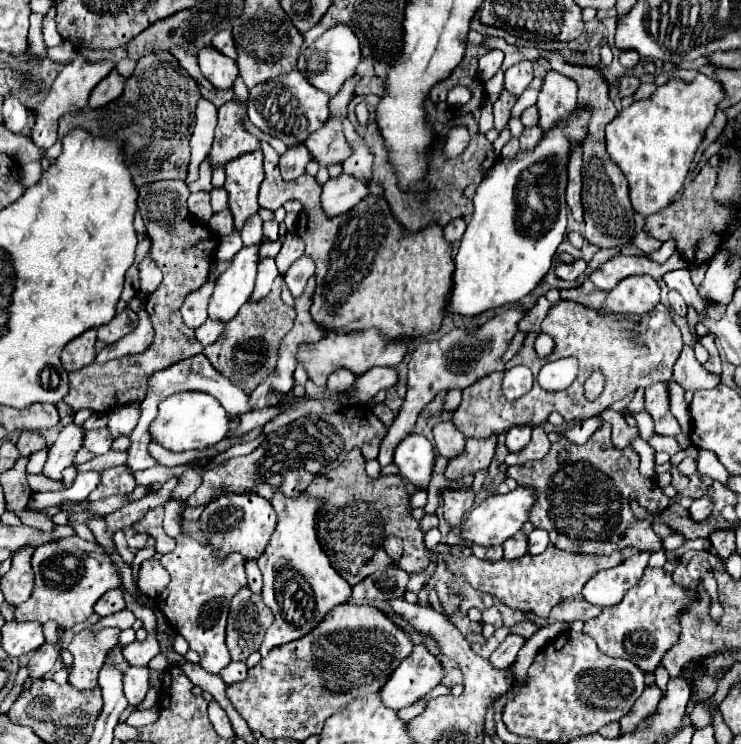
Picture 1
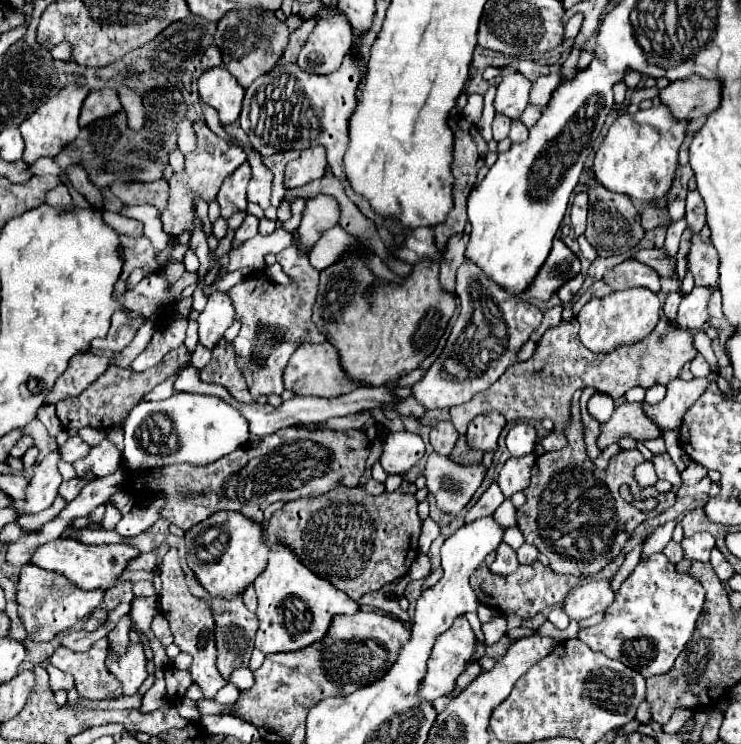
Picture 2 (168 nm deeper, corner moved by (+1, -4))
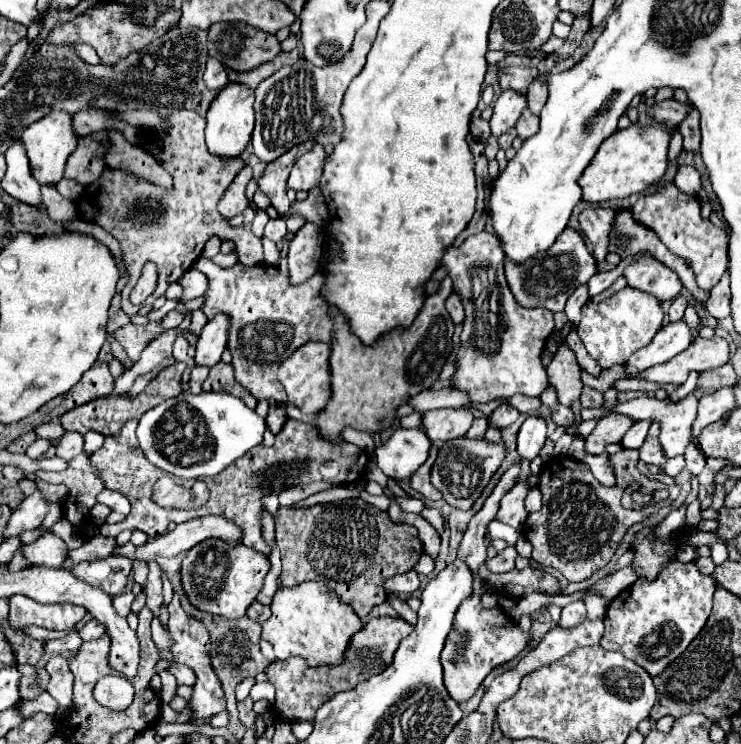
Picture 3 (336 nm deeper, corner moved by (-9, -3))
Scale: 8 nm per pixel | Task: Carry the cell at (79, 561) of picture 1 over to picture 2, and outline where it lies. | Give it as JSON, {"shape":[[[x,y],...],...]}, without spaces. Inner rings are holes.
{"shape":[[[28,562],[20,570],[16,600],[18,616],[30,638],[36,642],[50,642],[58,634],[84,620],[92,610],[96,610],[102,604],[104,594],[102,590],[78,590],[74,582],[66,582],[66,578],[62,578],[60,574],[50,574],[48,570],[42,570],[40,566]]]}

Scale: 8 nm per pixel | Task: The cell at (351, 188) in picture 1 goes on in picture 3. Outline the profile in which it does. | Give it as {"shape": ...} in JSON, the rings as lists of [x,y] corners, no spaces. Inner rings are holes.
{"shape":[[[306,223],[290,241],[288,247],[288,279],[290,285],[300,285],[318,271],[322,255],[322,233],[314,223]]]}

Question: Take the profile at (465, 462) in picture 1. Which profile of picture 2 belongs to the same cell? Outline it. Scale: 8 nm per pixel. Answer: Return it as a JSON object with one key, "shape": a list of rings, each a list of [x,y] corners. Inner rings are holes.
{"shape":[[[486,412],[486,414],[476,416],[468,424],[466,444],[474,450],[496,452],[496,442],[498,442],[498,436],[500,436],[504,424],[506,424],[506,420],[498,412]]]}

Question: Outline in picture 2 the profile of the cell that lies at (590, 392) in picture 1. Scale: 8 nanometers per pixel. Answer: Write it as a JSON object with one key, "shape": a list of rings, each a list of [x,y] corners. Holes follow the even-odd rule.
{"shape":[[[580,388],[580,392],[574,392],[572,400],[572,420],[570,428],[566,430],[570,442],[568,448],[560,452],[546,452],[538,458],[532,470],[530,486],[524,492],[526,504],[518,508],[516,520],[526,542],[534,544],[540,550],[554,572],[592,576],[622,552],[624,544],[642,522],[666,510],[666,502],[670,502],[672,506],[674,494],[662,494],[660,506],[656,506],[652,512],[640,512],[632,504],[624,502],[618,490],[622,484],[636,482],[634,468],[644,462],[644,456],[638,450],[626,450],[626,458],[622,462],[610,460],[606,470],[594,466],[584,446],[584,424],[580,410],[582,390],[584,388]]]}

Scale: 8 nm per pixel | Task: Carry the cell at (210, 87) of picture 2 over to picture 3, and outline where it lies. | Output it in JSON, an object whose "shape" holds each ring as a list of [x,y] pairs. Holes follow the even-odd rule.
{"shape":[[[228,83],[218,97],[212,101],[208,115],[206,115],[206,147],[212,155],[234,159],[240,157],[250,141],[252,129],[254,129],[254,93],[246,85]]]}

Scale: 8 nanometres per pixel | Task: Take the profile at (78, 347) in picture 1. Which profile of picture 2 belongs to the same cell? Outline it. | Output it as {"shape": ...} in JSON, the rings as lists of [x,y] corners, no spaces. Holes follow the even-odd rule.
{"shape":[[[92,350],[76,354],[76,358],[70,360],[70,366],[64,370],[62,378],[58,378],[50,396],[46,396],[46,402],[56,404],[66,396],[80,394],[108,368],[108,364],[110,364],[110,358],[98,356]]]}

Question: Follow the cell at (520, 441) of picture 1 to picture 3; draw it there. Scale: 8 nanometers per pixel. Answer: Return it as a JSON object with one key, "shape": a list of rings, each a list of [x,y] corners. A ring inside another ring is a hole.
{"shape":[[[528,415],[518,431],[518,453],[524,459],[534,459],[546,441],[546,421],[540,415]]]}

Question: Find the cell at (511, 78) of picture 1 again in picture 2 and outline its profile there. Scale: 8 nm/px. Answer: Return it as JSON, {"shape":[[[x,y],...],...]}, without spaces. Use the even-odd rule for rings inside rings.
{"shape":[[[518,70],[504,74],[502,82],[498,84],[498,92],[496,92],[496,100],[494,100],[496,112],[506,114],[508,118],[520,118],[520,114],[528,106],[530,86],[532,86],[532,82]]]}

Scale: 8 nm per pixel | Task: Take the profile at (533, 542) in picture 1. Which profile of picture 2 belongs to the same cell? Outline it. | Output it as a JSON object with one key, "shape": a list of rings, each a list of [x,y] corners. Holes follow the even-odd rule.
{"shape":[[[528,542],[522,544],[522,546],[516,550],[516,554],[518,554],[518,562],[520,562],[520,564],[532,564],[532,562],[538,558],[538,552],[536,552],[534,546],[530,546]]]}

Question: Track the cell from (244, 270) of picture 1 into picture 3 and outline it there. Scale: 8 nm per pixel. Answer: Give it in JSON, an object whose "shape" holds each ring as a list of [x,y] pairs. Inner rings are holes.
{"shape":[[[220,313],[204,325],[202,335],[198,337],[194,355],[196,365],[214,367],[226,349],[226,337],[228,337],[228,317]]]}

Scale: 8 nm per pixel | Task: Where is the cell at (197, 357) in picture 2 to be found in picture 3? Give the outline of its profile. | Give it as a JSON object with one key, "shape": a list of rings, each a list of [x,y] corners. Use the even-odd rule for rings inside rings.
{"shape":[[[192,367],[192,371],[190,371],[190,393],[198,393],[198,391],[202,391],[202,383],[206,381],[206,377],[208,377],[208,367]]]}

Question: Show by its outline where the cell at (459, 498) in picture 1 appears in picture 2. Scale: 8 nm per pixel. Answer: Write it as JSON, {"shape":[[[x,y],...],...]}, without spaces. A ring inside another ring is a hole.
{"shape":[[[432,452],[428,456],[424,476],[438,508],[446,514],[458,514],[482,484],[486,468],[482,464],[458,466],[446,456]]]}

